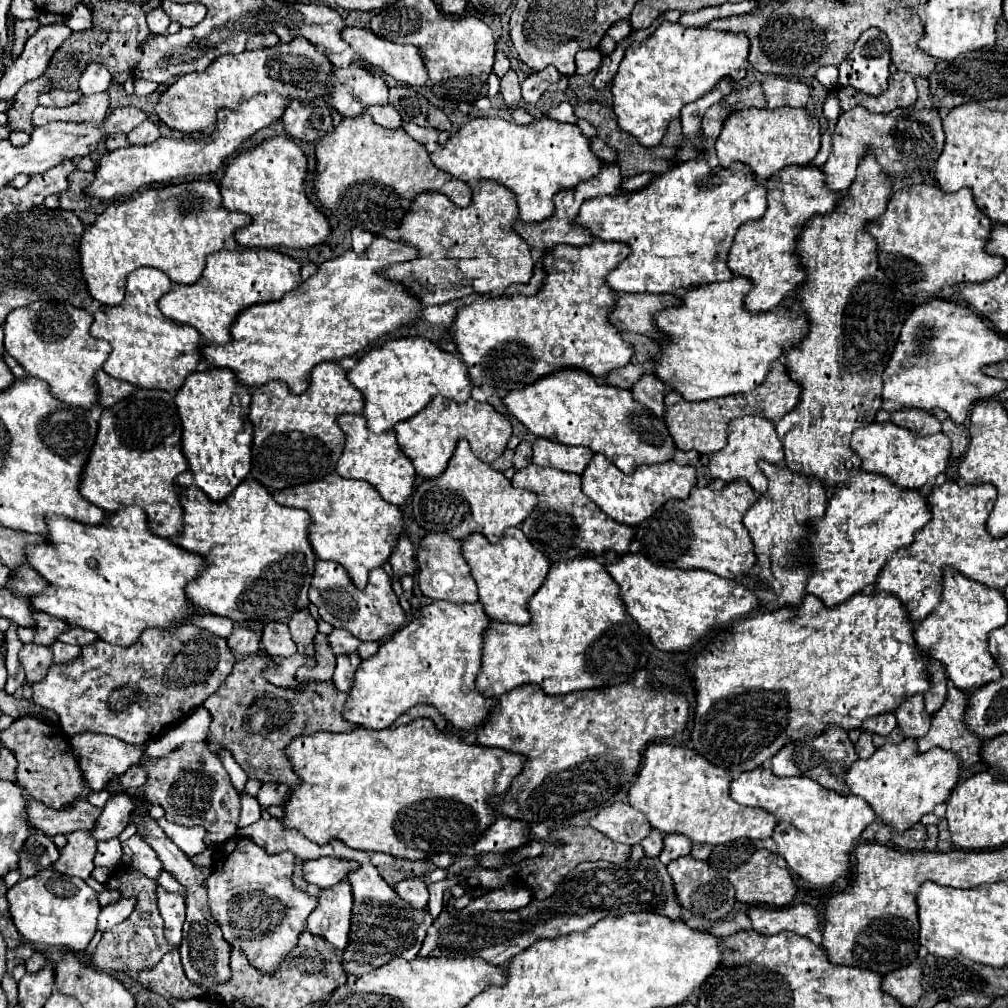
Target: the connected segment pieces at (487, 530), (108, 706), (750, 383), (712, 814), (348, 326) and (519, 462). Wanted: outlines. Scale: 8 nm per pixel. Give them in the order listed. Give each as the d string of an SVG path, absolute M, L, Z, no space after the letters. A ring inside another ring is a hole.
M459 440L447 470L439 478L421 482L413 492L411 504L417 524L429 532L447 532L453 538L465 538L479 532L487 536L489 542L497 544L507 528L521 524L523 518L531 514L539 504L539 496L529 490L513 488L503 472L493 470L489 464L479 460L471 452L467 440Z
M183 624L167 634L163 634L163 630L151 628L143 632L143 638L129 648L121 648L103 640L97 640L91 646L83 646L81 658L69 664L53 664L43 680L31 684L31 690L35 704L59 714L61 728L67 736L81 732L101 732L131 744L141 744L159 736L165 726L179 722L193 708L201 706L225 682L233 666L235 656L227 648L225 638L219 638L209 630L197 628L193 624Z
M735 276L727 282L715 282L707 284L701 288L691 290L689 294L683 296L683 306L679 308L665 308L657 312L655 322L663 334L667 334L669 342L661 344L663 352L655 356L657 368L655 374L665 382L671 384L677 392L683 394L685 400L699 402L699 400L711 400L711 398L721 398L721 396L731 396L731 394L743 394L749 390L755 390L767 374L771 372L773 362L777 362L783 354L785 348L789 346L799 346L805 334L809 332L809 322L805 314L793 312L787 308L777 308L777 310L767 310L767 312L751 312L745 308L745 296L749 294L753 282L743 276Z
M649 744L639 778L629 790L629 804L643 812L653 828L679 832L691 842L727 844L737 838L763 840L775 832L775 816L763 808L739 806L731 794L731 774L713 766L691 748L671 744Z
M375 238L361 254L347 250L343 256L323 262L317 274L297 290L287 292L279 302L245 308L231 326L231 344L203 344L201 352L213 366L231 368L239 382L247 386L283 380L293 394L301 394L307 390L311 370L317 364L355 356L371 342L419 318L419 298L401 282L383 276L385 268L415 258L415 246L389 238Z
M521 442L517 448L515 448L515 456L513 456L513 466L515 470L519 468L525 468L531 464L531 444L529 442Z

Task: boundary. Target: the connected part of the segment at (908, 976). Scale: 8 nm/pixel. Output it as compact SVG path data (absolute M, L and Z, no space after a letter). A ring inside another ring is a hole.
M905 966L889 972L883 978L883 990L893 998L899 998L903 1006L915 1006L917 1000L923 996L921 978L923 978L923 968Z

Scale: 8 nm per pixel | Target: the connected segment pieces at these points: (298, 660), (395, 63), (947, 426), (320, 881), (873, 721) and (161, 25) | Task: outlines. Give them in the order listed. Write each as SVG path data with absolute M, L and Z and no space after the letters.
M295 654L291 658L273 658L265 678L271 682L271 684L277 684L277 686L299 686L299 680L297 680L297 670L303 666L303 662L313 668L317 662L313 658L303 658L301 654Z
M343 28L341 30L341 38L355 50L357 58L367 62L367 66L371 66L373 70L381 70L383 74L405 82L409 86L423 86L427 82L427 70L423 66L423 60L419 56L419 52L415 50L415 46L401 46L401 44L393 44L389 40L383 40L379 36L375 36L369 30L363 28Z
M943 420L943 432L951 438L951 456L957 460L957 458L961 458L963 454L965 454L965 450L967 450L967 444L969 444L969 436L967 436L967 432L965 432L965 428L961 428L961 426L955 426L953 422L949 422L949 420Z
M319 858L303 862L303 878L309 884L317 884L319 888L335 886L345 880L345 876L355 870L355 862L345 862L337 858Z
M877 714L875 718L867 718L867 722L863 722L861 728L881 734L881 736L887 736L895 726L897 726L895 714Z
M157 6L157 8L151 8L147 12L147 24L149 24L149 30L153 34L167 34L167 26L169 26L169 16Z

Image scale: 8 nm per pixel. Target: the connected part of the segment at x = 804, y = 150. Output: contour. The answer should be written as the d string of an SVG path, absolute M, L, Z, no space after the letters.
M747 108L743 112L727 116L723 130L715 142L715 150L721 166L729 166L737 160L747 164L759 180L767 180L771 174L783 170L783 166L807 166L819 152L819 140L819 120L805 108Z

